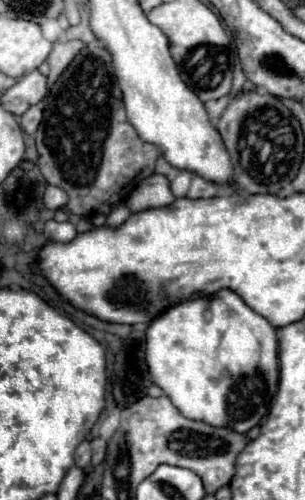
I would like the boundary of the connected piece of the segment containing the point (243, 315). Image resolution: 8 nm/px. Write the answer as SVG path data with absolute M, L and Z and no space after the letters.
M218 290L216 294L206 294L206 296L200 296L200 298L192 298L192 300L174 304L166 312L162 312L158 318L154 318L148 326L148 330L146 330L146 364L150 368L150 376L152 376L154 384L158 384L162 388L162 392L166 396L170 396L172 404L182 412L182 416L192 418L192 420L202 420L202 422L208 422L212 426L228 426L236 432L248 432L270 410L270 402L274 398L274 392L278 390L278 354L276 354L276 350L278 350L276 328L266 318L262 318L260 314L250 310L244 304L244 300L232 290Z

